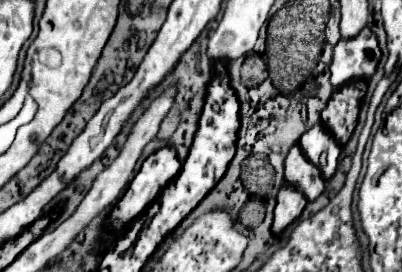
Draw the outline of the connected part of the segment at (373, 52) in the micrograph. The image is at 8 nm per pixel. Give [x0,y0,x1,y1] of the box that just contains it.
[330,26,380,88]

